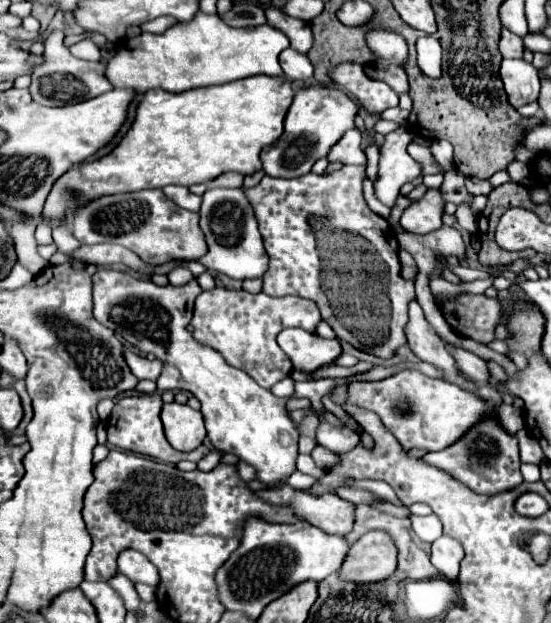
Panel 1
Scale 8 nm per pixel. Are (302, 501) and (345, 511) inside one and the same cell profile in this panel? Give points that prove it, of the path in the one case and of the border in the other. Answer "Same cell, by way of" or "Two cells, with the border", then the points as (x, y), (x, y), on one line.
Same cell, by way of (324, 511)

